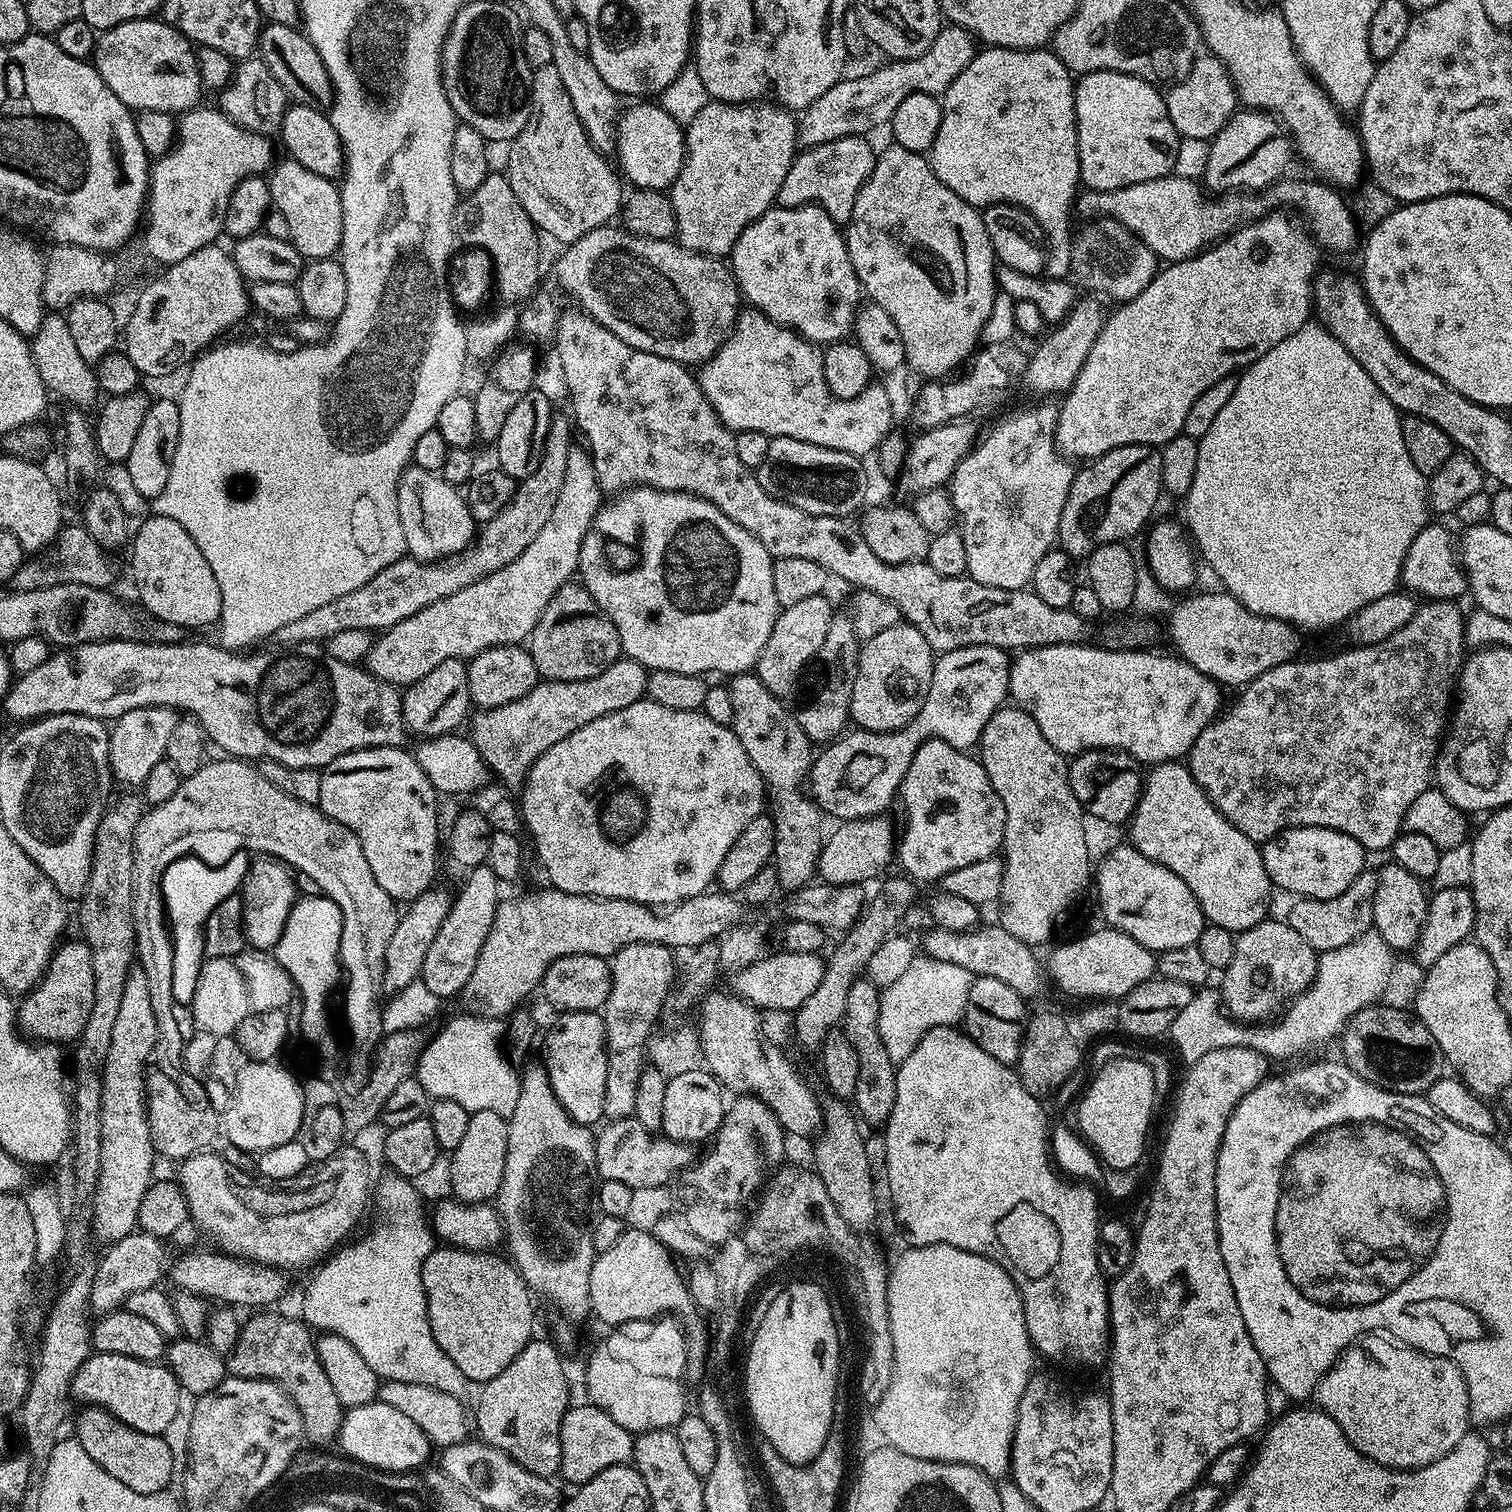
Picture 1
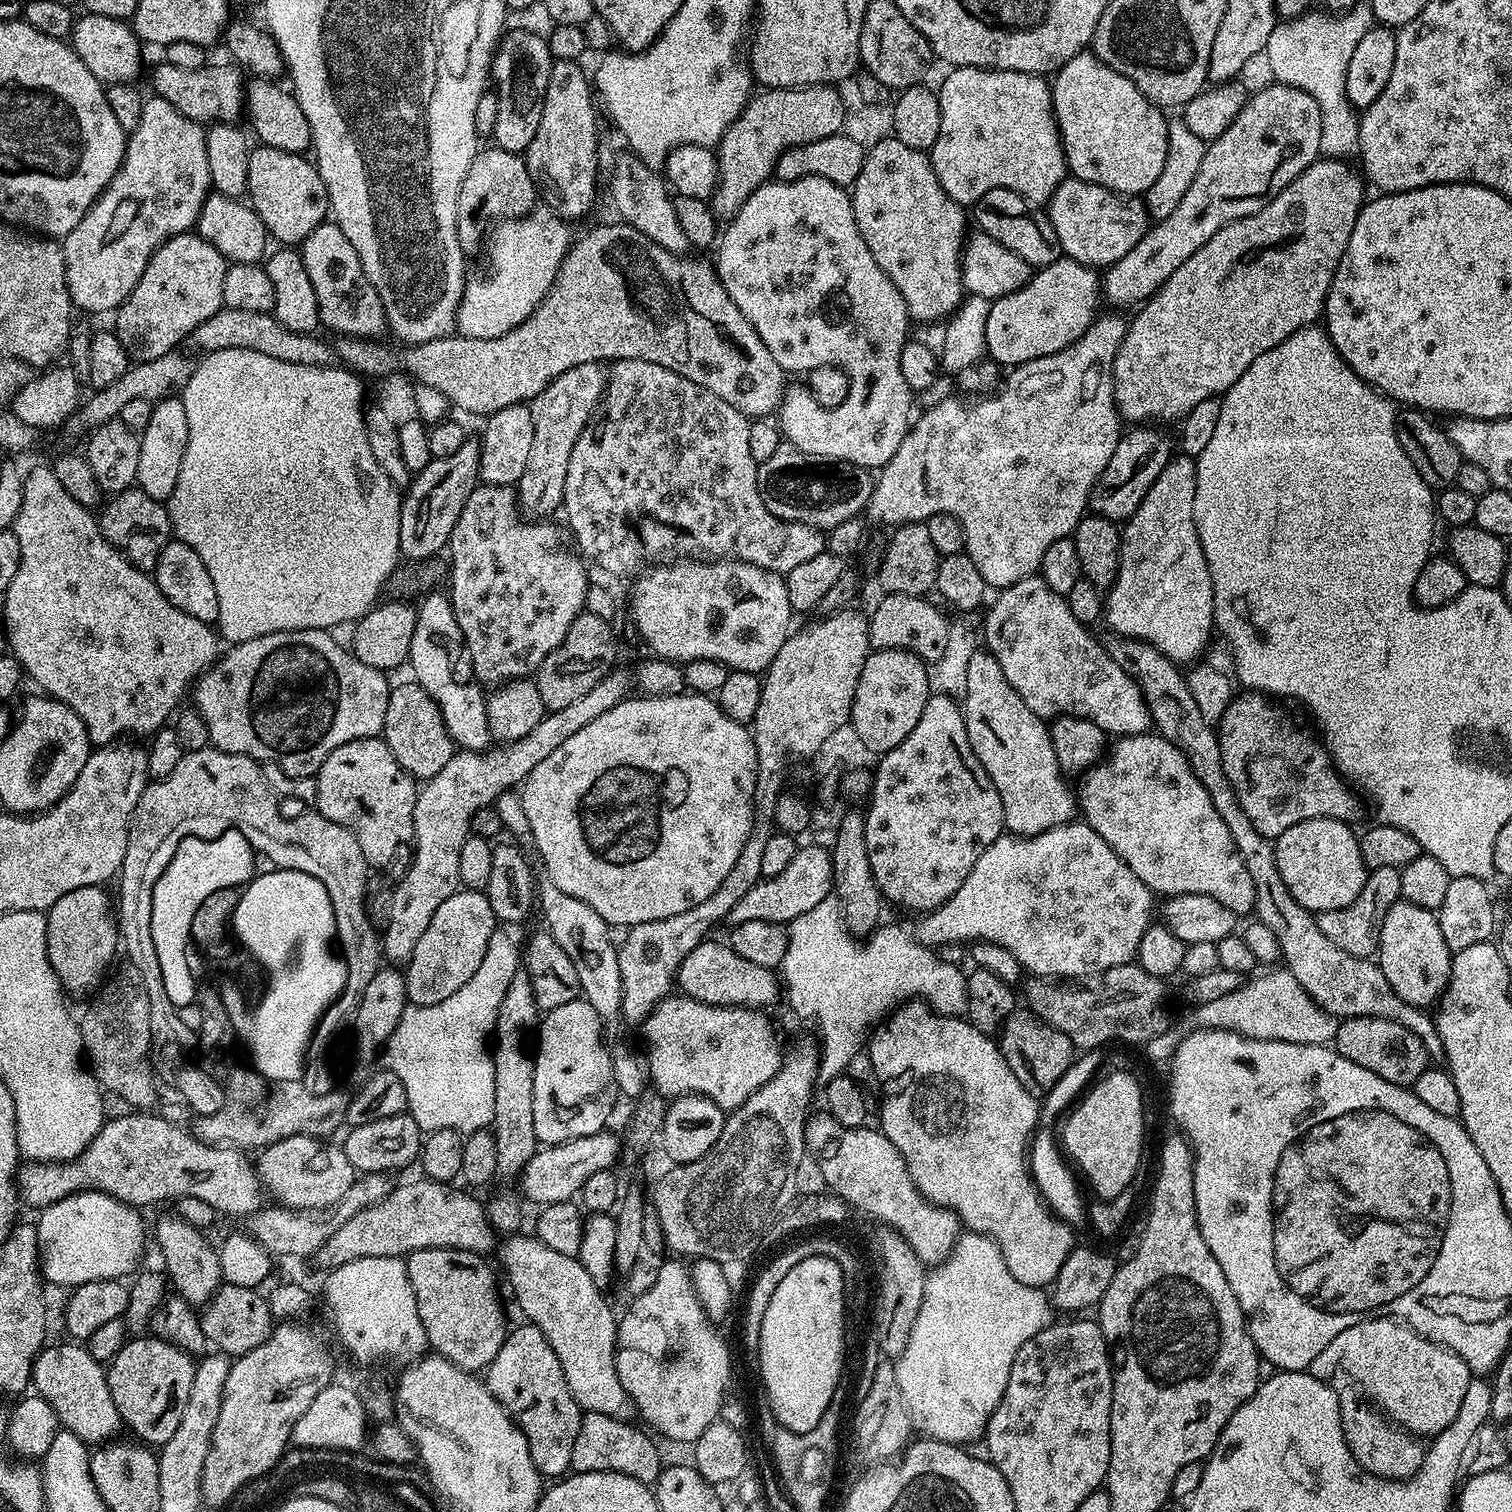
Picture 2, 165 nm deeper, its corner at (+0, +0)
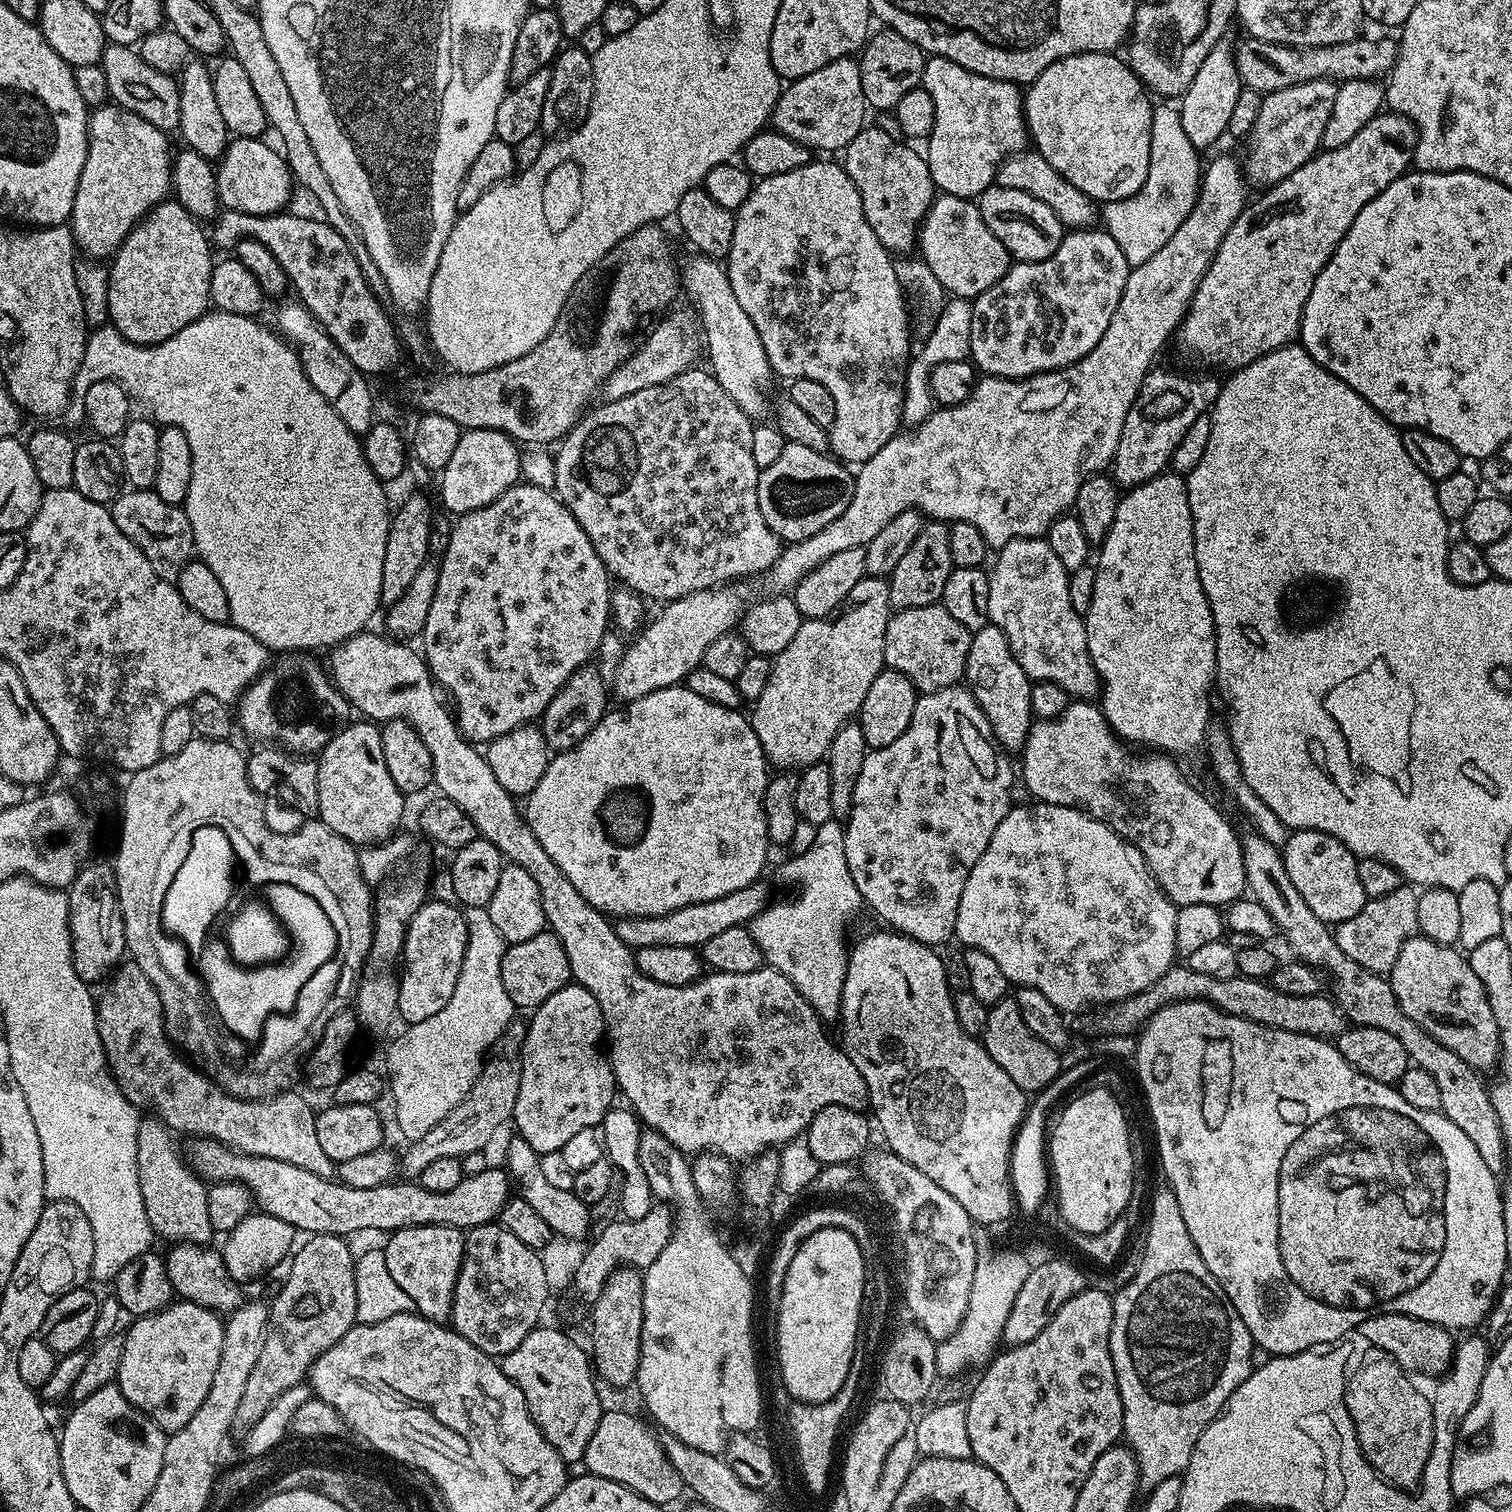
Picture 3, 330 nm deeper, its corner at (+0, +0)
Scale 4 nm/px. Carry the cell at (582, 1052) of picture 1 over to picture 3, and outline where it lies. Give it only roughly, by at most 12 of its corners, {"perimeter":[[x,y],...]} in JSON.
{"perimeter":[[554,990],[520,1047],[512,1120],[538,1154],[618,1089],[598,998]]}

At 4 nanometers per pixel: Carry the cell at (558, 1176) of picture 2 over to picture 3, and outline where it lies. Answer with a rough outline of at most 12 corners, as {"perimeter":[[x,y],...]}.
{"perimeter":[[205,1136],[186,1159],[236,1181],[300,1234],[352,1238],[493,1223],[503,1167],[443,1194],[419,1182],[351,1188]]}

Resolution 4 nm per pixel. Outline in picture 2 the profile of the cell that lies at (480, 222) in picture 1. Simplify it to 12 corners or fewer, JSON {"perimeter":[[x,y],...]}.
{"perimeter":[[481,147],[458,194],[460,249],[533,211],[523,155]]}

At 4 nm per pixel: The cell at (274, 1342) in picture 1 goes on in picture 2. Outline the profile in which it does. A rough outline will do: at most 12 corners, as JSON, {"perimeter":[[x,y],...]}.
{"perimeter":[[223,1283],[199,1313],[202,1334],[229,1358],[274,1327],[267,1295]]}

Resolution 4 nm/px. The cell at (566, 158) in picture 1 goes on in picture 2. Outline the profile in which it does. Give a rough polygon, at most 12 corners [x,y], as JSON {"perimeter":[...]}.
{"perimeter":[[550,70],[523,153],[543,203],[575,222],[596,200],[594,84]]}

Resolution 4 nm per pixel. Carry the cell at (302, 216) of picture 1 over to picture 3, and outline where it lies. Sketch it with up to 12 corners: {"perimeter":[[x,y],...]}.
{"perimeter":[[260,138],[233,139],[215,165],[216,199],[283,213],[294,181]]}

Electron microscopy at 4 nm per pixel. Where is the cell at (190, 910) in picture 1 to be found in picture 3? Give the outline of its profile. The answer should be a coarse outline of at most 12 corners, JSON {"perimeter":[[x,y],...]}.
{"perimeter":[[191,832],[163,898],[163,926],[190,952],[232,894],[227,832]]}

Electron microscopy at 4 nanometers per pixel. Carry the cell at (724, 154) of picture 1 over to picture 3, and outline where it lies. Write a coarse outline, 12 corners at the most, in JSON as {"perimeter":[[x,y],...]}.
{"perimeter":[[860,62],[791,81],[770,124],[820,154],[865,128]]}

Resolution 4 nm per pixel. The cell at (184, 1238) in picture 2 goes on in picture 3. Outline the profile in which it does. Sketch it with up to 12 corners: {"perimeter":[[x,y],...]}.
{"perimeter":[[155,1118],[138,1126],[146,1218],[168,1242],[207,1245],[208,1184]]}

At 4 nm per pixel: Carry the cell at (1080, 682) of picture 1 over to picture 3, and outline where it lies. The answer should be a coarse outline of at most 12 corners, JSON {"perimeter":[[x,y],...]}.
{"perimeter":[[1014,538],[988,577],[988,619],[1033,682],[1091,701],[1100,675],[1068,572]]}

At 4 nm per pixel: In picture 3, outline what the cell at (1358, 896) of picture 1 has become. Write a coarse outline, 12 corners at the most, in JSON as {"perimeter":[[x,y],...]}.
{"perimeter":[[1418,892],[1368,899],[1335,925],[1338,950],[1391,973],[1418,932]]}

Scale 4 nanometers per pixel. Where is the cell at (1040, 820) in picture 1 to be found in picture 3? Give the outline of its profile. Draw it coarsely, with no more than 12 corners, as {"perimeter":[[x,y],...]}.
{"perimeter":[[972,633],[964,680],[1004,750],[1023,749],[1033,681],[1006,634]]}

